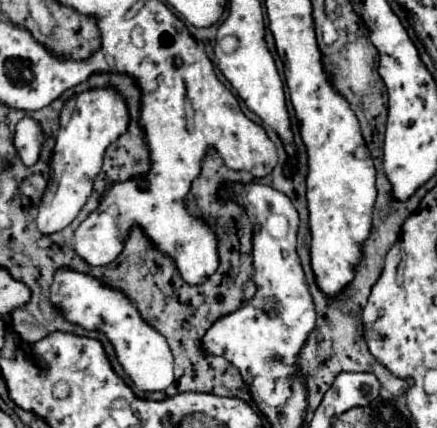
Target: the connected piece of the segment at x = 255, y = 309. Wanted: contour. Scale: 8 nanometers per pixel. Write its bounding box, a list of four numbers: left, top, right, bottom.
[204,182,316,406]

